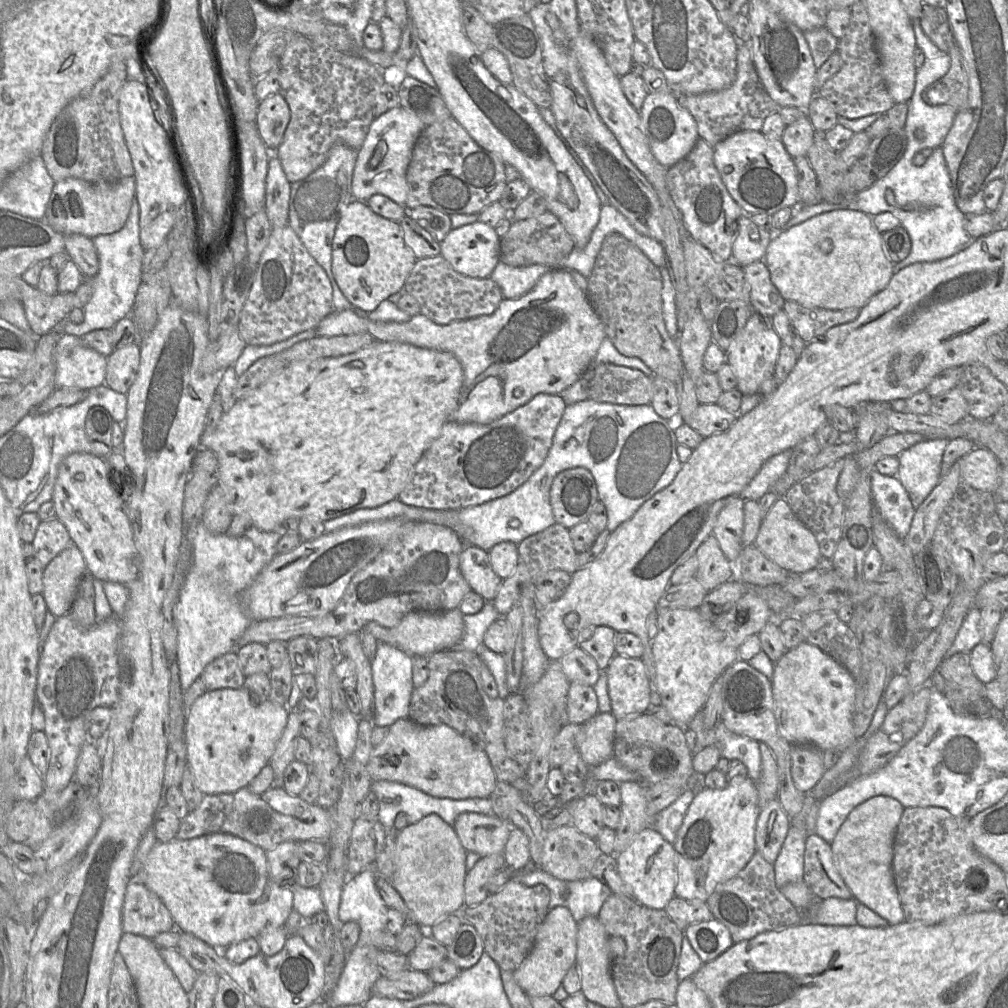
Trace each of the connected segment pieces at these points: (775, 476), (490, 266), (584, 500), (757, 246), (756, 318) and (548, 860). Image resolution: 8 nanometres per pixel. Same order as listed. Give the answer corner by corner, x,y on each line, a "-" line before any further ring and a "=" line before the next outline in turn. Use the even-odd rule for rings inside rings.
784,450
770,457
741,492
744,500
759,500
786,473
792,450
=
477,221
452,229
440,243
440,255
462,275
488,278
500,261
500,239
495,228
=
584,467
566,469
552,482
550,504
555,522
568,529
586,521
598,501
594,477
=
743,214
738,220
732,244
733,261
744,267
764,260
770,240
770,232
753,223
749,214
=
753,311
726,355
726,364
730,365
737,379
736,389
743,396
757,393
763,380
774,376
781,345
782,341
773,328
772,318
=
565,825
545,833
540,868
559,880
584,880
591,877
600,854
596,839

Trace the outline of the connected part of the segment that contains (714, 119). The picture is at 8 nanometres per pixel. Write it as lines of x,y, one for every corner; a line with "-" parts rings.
738,41
736,63
735,80
725,89
696,95
670,91
678,104
686,108
694,117
699,138
705,140
711,147
715,147
719,142
739,131
761,131
765,118
780,108
762,86
747,42

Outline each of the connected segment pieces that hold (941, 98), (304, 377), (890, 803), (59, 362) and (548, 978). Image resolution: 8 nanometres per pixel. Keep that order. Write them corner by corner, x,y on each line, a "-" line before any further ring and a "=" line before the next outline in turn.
955,42
950,47
948,55
949,70
924,92
924,101
929,105
948,104
958,112
967,103
968,76
965,61
=
375,341
371,345
348,355
339,357
319,358
310,361
293,362
286,368
273,374
265,383
263,383
258,388
248,393
243,398
236,400
233,406
228,411
223,413
222,418
220,419
218,425
211,434
204,434
203,432
201,436
201,448
210,449
214,451
217,456
219,463
217,485
219,485
224,490
225,495
229,500
229,504
231,504
234,516
237,514
248,515
252,521
253,526
265,532
281,530
281,525
284,522
284,520
290,517
296,517
298,519
302,517
308,517
315,518
322,522
325,522
327,520
334,519
342,515
348,514
350,512
353,512
357,509
375,508
391,500
397,499
399,493
404,489
404,487
408,483
408,480
416,463
419,461
419,459
421,458
425,450
429,447
429,445
439,437
444,424
449,420
450,415
455,410
458,404
463,378
464,378
463,369
459,361
451,353
426,348
419,348
410,344
399,342
=
874,796
850,812
831,843
834,864
853,898
884,918
889,925
905,921
893,874
895,834
904,809
890,796
=
62,333
54,351
57,388
88,391
105,384
107,357
85,345
81,337
=
564,906
551,909
540,924
532,950
513,971
517,984
530,996
552,996
568,972
576,965
578,922

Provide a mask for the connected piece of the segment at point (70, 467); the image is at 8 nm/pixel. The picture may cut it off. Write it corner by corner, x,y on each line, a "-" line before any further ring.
72,453
60,464
52,500
56,516
66,527
71,541
82,553
87,571
102,582
128,585
139,573
139,555
126,502
113,489
104,458
92,453

